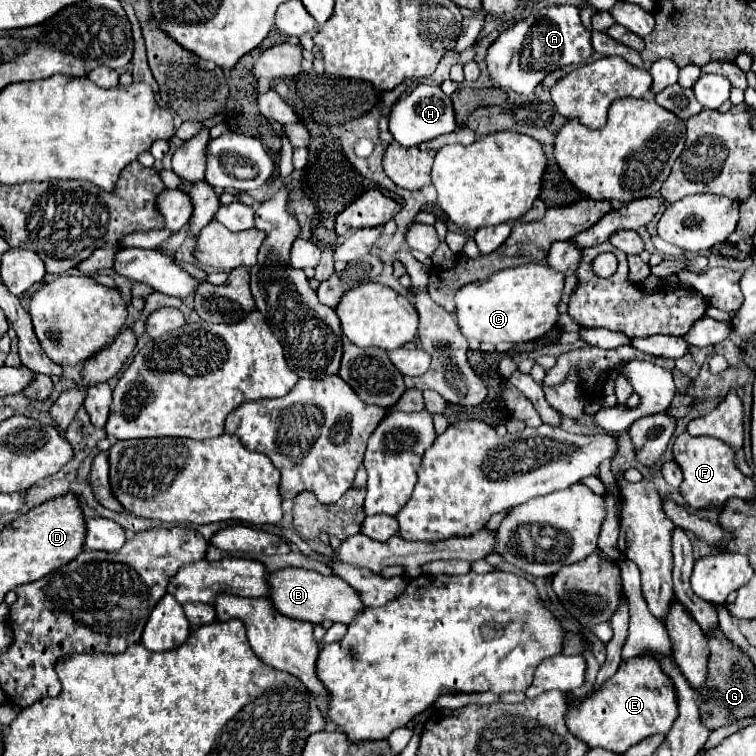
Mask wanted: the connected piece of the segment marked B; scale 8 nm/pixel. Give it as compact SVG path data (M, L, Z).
M280 569L276 571L276 595L270 595L272 603L276 603L278 611L282 615L288 615L292 619L300 619L300 621L310 621L310 623L322 623L324 619L328 621L338 621L338 623L352 623L360 613L364 613L364 603L360 593L350 587L342 577L338 575L320 575L316 571L306 571L306 569Z

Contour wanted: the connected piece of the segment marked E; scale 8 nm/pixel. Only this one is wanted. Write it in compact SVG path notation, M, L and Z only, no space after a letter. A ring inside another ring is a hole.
M640 655L620 663L618 671L606 679L600 689L584 695L578 703L570 703L566 727L572 731L572 735L584 741L588 749L602 747L622 755L632 745L654 733L666 735L676 715L676 691L668 675L652 657Z

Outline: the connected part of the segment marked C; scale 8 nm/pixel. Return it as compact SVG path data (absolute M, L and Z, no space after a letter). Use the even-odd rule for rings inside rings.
M528 263L512 269L502 269L486 281L476 281L460 287L454 295L456 323L462 335L478 343L522 343L542 337L556 325L558 301L564 289L564 275L546 263Z

